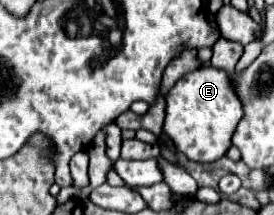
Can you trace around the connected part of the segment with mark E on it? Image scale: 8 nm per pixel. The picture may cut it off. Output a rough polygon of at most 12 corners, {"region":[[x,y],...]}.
{"region":[[225,70],[169,90],[163,132],[195,162],[231,146],[243,106]]}

